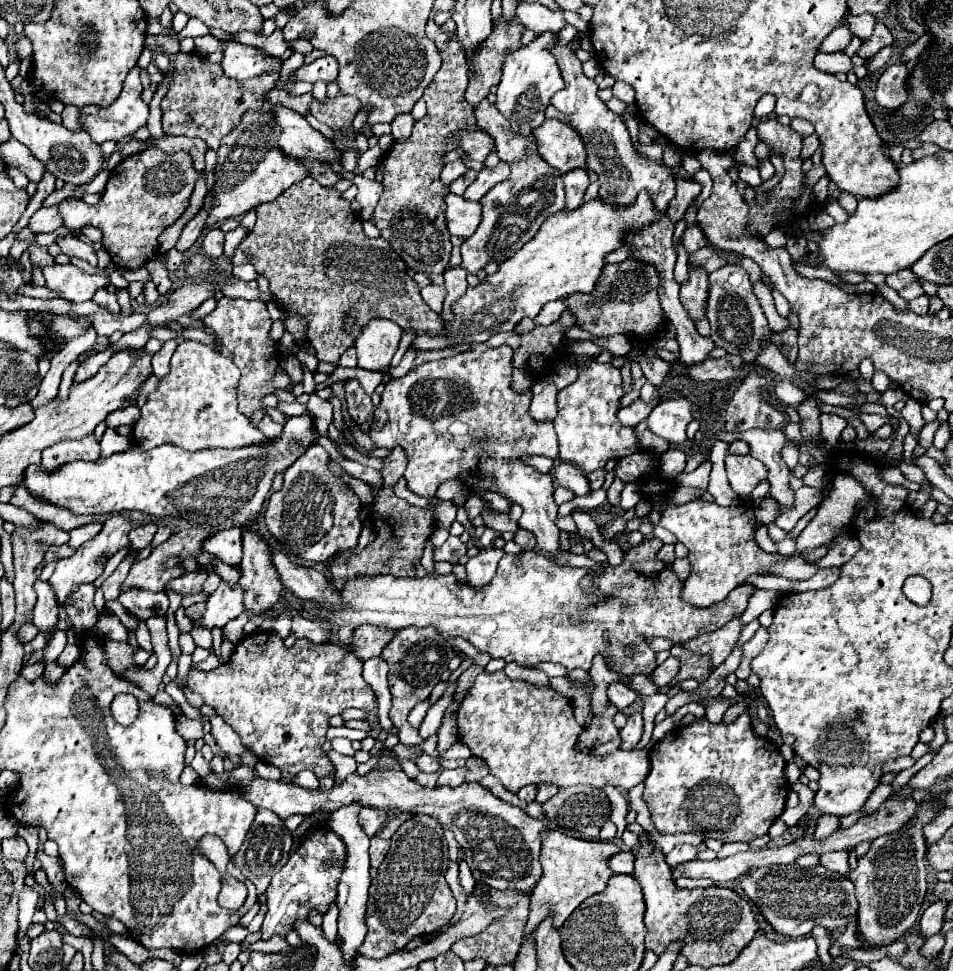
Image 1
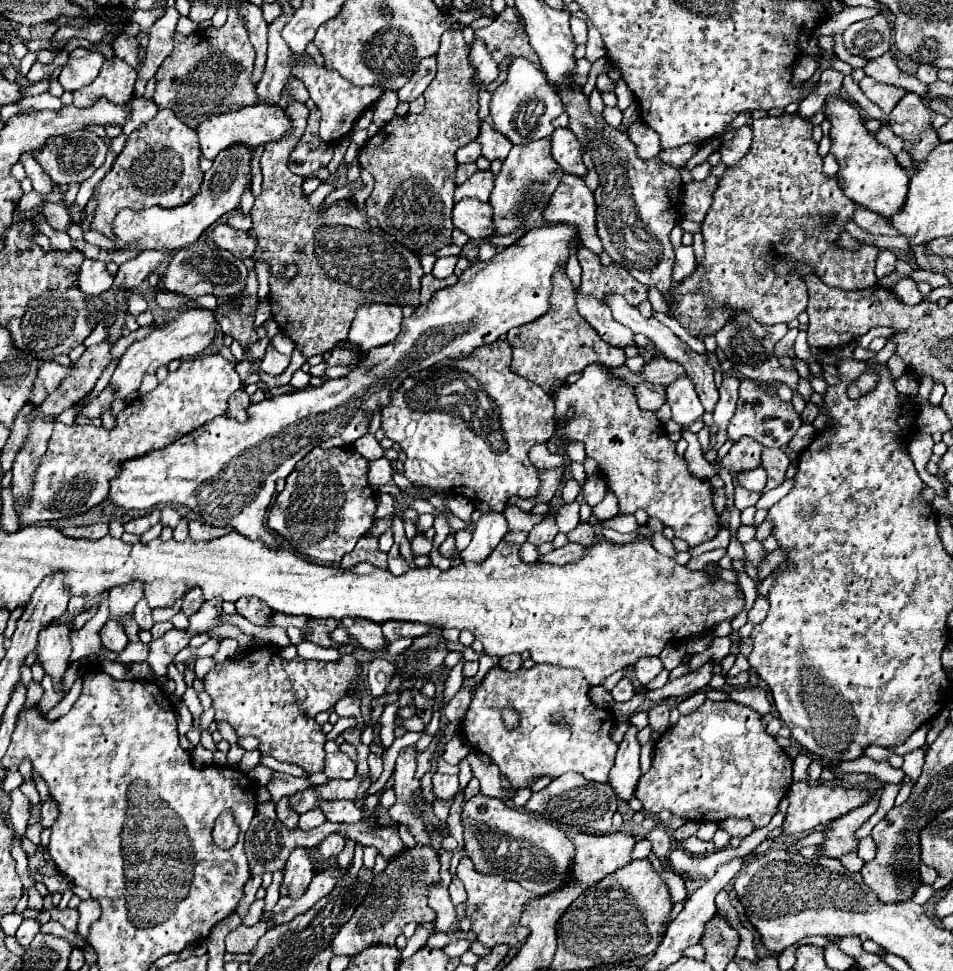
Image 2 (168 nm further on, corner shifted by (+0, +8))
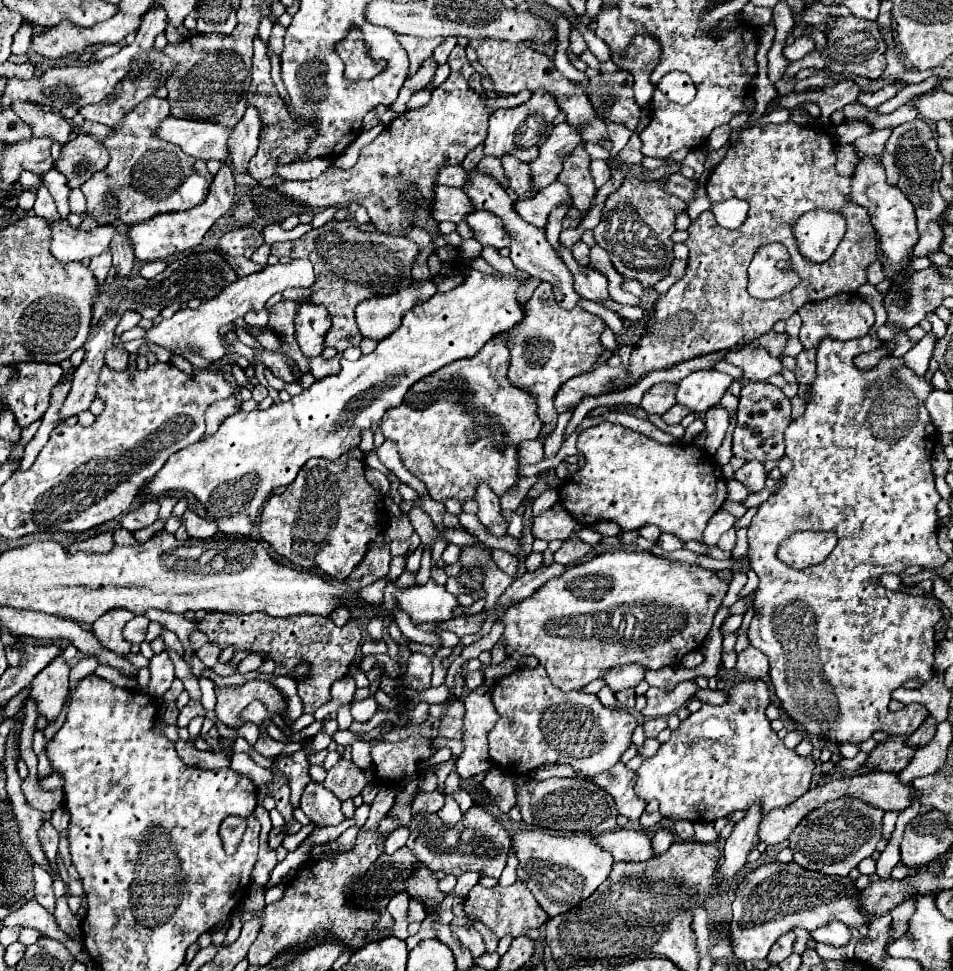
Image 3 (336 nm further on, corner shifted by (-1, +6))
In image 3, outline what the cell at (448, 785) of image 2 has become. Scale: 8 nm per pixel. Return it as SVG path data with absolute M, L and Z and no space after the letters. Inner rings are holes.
M435 788L433 792L419 792L413 800L413 814L419 810L439 812L443 804L445 804L445 792L441 792L439 788Z

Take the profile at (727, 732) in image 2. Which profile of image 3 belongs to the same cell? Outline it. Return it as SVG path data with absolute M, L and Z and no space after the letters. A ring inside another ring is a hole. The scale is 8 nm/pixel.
M745 680L745 682L735 684L735 686L729 690L729 702L727 702L727 704L723 704L723 706L703 704L701 710L693 712L687 720L683 720L683 722L679 724L677 730L673 730L669 742L661 744L659 752L657 752L653 758L647 758L647 760L641 764L641 768L637 770L639 780L637 780L637 784L635 784L635 794L637 794L641 800L645 800L645 802L649 802L649 800L659 800L659 804L661 804L659 814L661 814L661 816L677 816L677 818L683 818L683 820L689 820L689 822L701 822L701 824L715 822L715 820L725 818L725 816L729 816L731 812L737 812L737 810L747 812L753 804L759 804L759 806L761 806L761 814L765 816L765 814L769 814L769 812L775 810L775 808L785 808L785 806L789 806L791 802L795 802L799 796L803 796L803 794L809 790L809 782L811 782L811 776L813 776L815 762L813 762L811 756L801 758L801 756L797 756L793 750L785 748L785 744L781 742L781 738L771 730L771 724L769 724L769 720L767 720L767 716L765 716L765 708L769 706L769 702L771 702L771 698L769 698L769 688L767 688L767 684L765 684L763 680Z

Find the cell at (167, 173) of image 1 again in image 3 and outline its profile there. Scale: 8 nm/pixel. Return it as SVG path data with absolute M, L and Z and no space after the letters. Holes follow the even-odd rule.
M149 96L145 102L135 106L123 122L119 122L117 134L105 138L103 146L109 152L109 164L93 174L83 186L81 192L87 198L87 214L97 220L99 226L111 222L111 216L121 220L149 220L155 214L189 210L201 204L207 196L213 176L207 172L205 162L193 156L187 156L179 146L161 140L157 136L159 124L169 118L169 102L157 96ZM111 194L117 198L117 206L105 206L105 196Z

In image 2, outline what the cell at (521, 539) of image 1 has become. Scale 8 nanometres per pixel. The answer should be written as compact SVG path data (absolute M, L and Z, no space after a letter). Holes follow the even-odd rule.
M506 506L504 516L508 520L510 530L524 530L524 532L530 532L542 520L542 516L532 516L528 512L522 512L518 506Z

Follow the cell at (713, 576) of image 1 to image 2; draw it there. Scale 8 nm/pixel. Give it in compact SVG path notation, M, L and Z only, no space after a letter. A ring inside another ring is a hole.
M590 364L578 382L562 385L553 395L553 401L556 416L574 406L576 414L560 428L560 434L584 442L586 456L598 462L606 486L618 498L618 514L644 510L650 518L658 518L664 526L670 526L690 546L716 536L718 514L712 504L710 480L690 474L686 460L676 454L676 444L668 440L656 414L638 408L634 388L612 374L608 376L608 368Z

